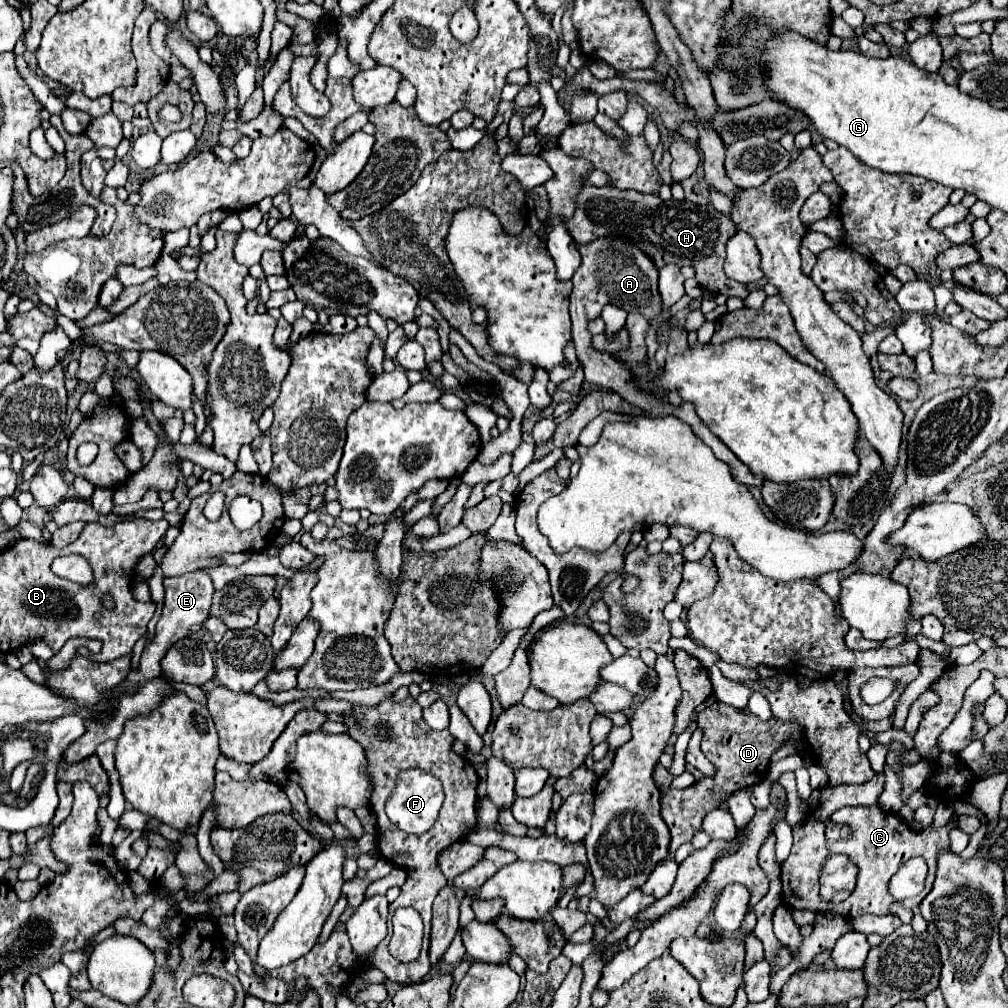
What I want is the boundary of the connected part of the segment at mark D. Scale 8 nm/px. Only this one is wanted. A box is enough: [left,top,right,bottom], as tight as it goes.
[661,701,803,853]

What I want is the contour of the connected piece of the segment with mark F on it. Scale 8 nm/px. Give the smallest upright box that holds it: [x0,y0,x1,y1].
[385,769,445,835]

